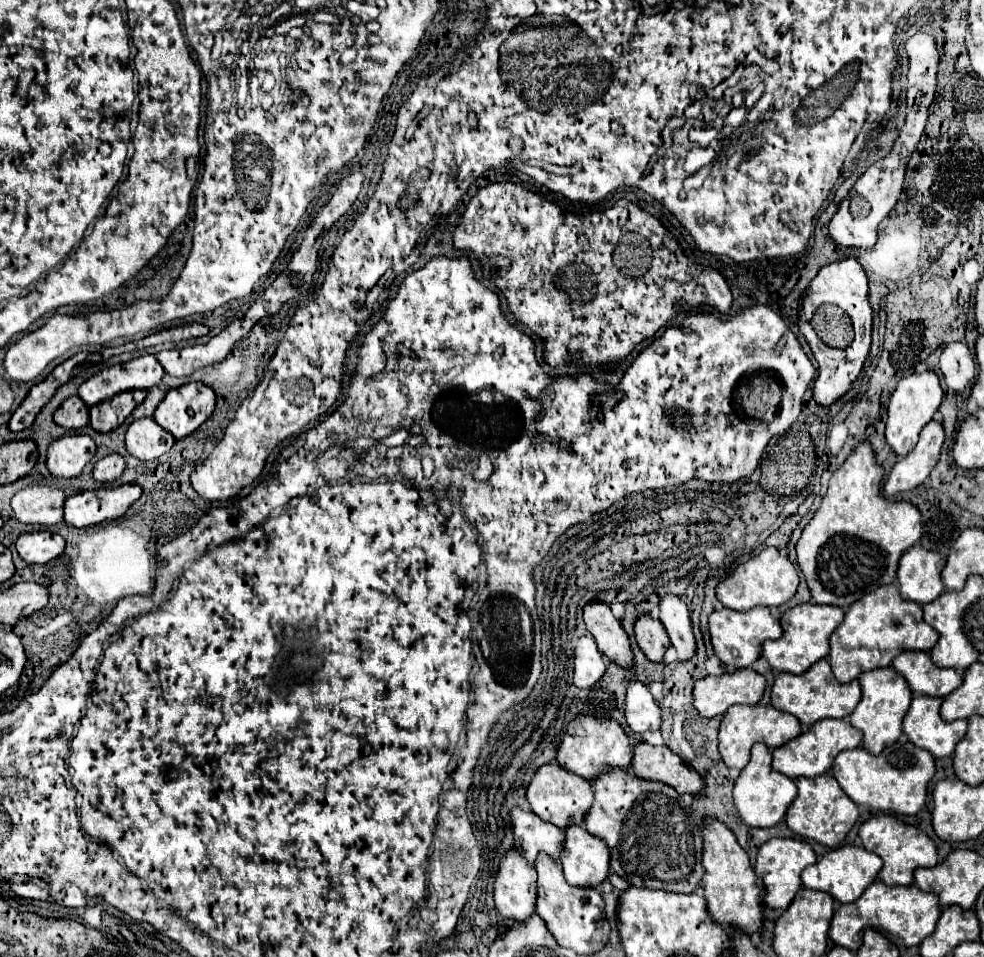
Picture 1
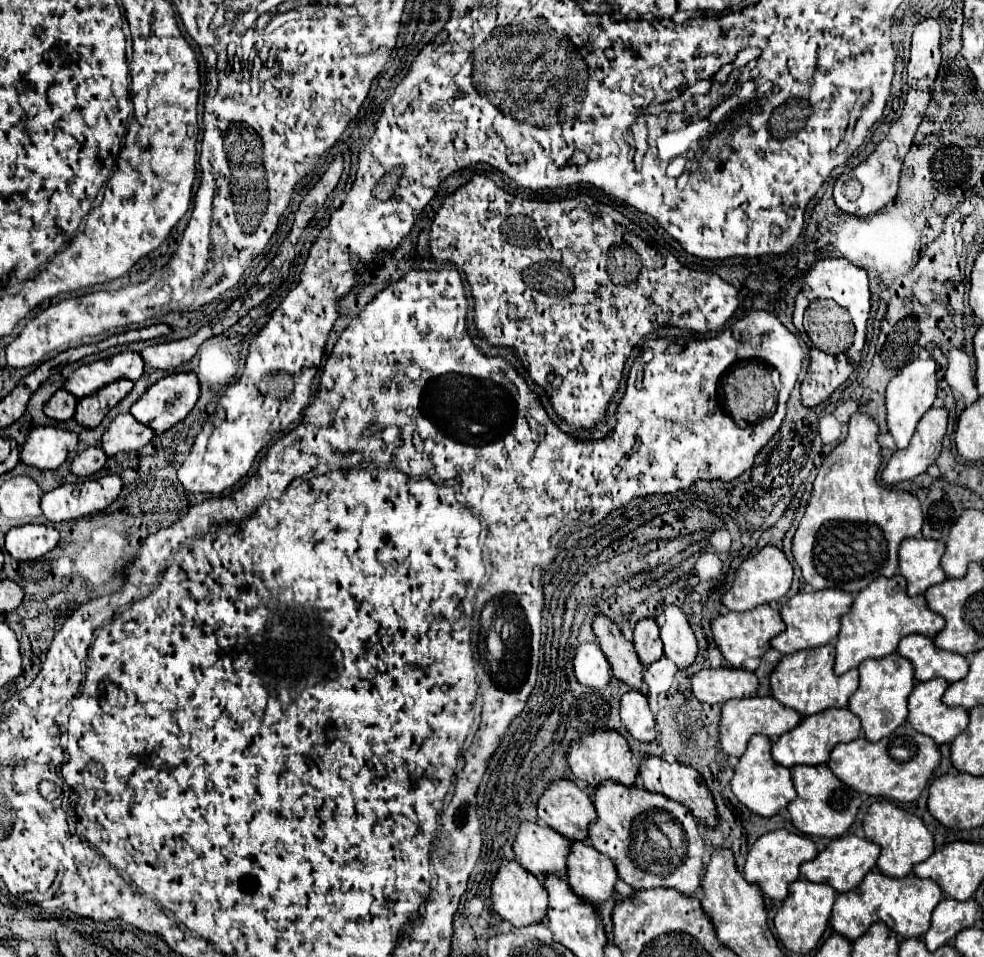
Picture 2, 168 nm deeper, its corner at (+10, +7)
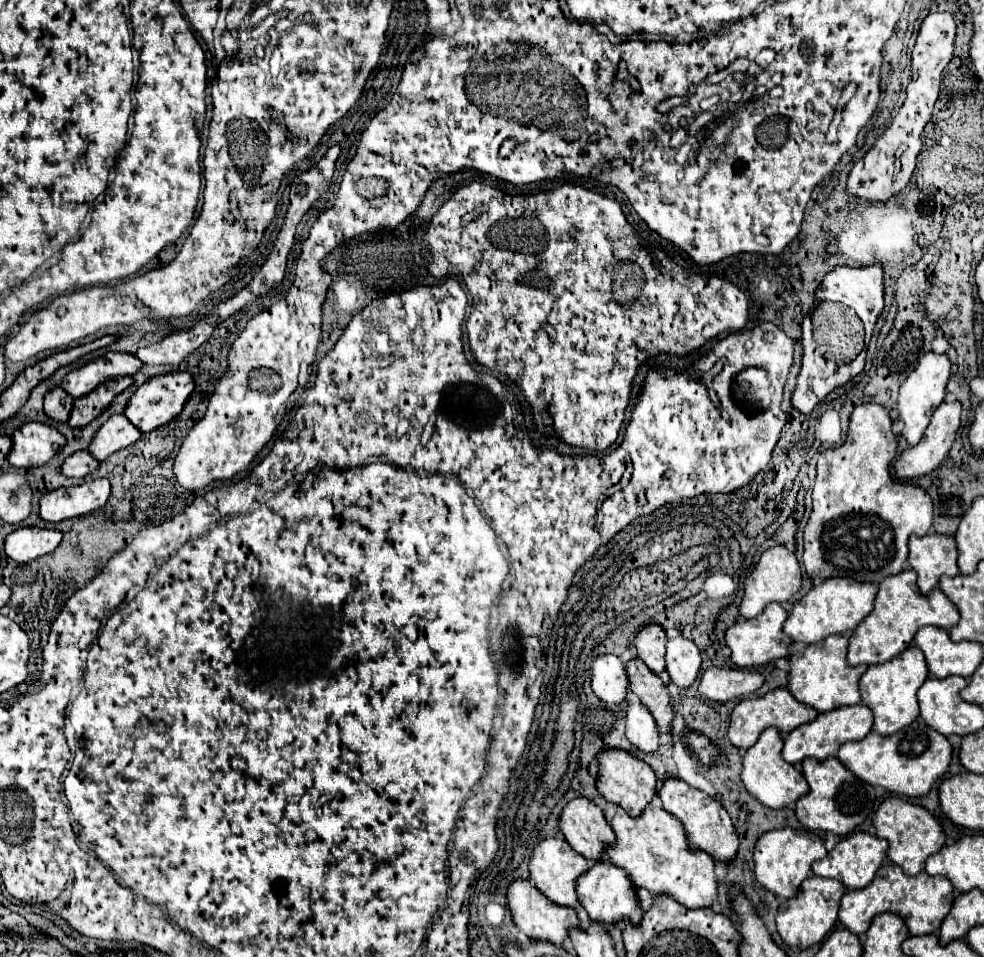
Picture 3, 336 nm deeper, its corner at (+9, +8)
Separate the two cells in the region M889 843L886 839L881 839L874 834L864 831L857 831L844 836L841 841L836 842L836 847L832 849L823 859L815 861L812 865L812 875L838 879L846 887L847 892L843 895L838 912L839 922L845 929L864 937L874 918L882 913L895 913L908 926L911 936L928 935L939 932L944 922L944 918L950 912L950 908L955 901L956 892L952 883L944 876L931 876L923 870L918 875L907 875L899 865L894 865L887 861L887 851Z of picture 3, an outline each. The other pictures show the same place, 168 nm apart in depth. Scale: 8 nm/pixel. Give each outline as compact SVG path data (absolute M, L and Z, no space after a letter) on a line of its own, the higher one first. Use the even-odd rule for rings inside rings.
M855 830L848 836L844 836L838 843L836 842L836 847L827 853L823 859L813 863L812 875L838 879L847 890L862 889L874 880L880 866L887 861L888 846L889 843L886 839Z
M885 861L867 887L845 892L838 912L839 922L845 929L864 937L875 917L890 912L904 919L911 936L937 934L950 912L955 896L954 887L946 877L928 875L926 870L918 875L907 875L899 865Z

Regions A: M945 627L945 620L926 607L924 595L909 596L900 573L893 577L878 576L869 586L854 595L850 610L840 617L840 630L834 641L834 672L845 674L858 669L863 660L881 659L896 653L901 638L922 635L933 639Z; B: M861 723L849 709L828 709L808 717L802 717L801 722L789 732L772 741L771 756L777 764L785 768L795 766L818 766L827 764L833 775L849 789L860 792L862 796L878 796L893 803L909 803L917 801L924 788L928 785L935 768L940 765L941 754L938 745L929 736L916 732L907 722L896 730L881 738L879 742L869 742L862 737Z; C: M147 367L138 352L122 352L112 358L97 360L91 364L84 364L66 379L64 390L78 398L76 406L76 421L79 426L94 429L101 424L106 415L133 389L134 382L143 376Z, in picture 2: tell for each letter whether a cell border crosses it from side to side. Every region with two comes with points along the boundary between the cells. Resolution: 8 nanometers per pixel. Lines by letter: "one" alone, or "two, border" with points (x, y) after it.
A: one
B: two, border (860, 736), (851, 741), (837, 743), (829, 753), (826, 762)
C: two, border (133, 382), (130, 379), (117, 379), (104, 385), (97, 391), (78, 399)

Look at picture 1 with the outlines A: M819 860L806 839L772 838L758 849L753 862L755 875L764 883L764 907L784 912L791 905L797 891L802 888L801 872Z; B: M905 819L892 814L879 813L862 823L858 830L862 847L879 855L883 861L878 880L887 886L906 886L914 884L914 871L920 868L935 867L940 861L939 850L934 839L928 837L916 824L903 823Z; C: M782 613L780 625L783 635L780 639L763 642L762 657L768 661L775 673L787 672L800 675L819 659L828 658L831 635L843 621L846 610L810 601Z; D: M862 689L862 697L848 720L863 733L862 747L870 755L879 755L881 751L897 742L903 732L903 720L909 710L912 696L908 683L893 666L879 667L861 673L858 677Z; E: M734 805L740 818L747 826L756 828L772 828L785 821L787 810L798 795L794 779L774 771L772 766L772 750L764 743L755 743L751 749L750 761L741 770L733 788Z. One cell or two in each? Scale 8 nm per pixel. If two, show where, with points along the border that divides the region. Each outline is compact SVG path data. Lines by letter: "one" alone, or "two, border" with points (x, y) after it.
A: one
B: one
C: one
D: one
E: one

